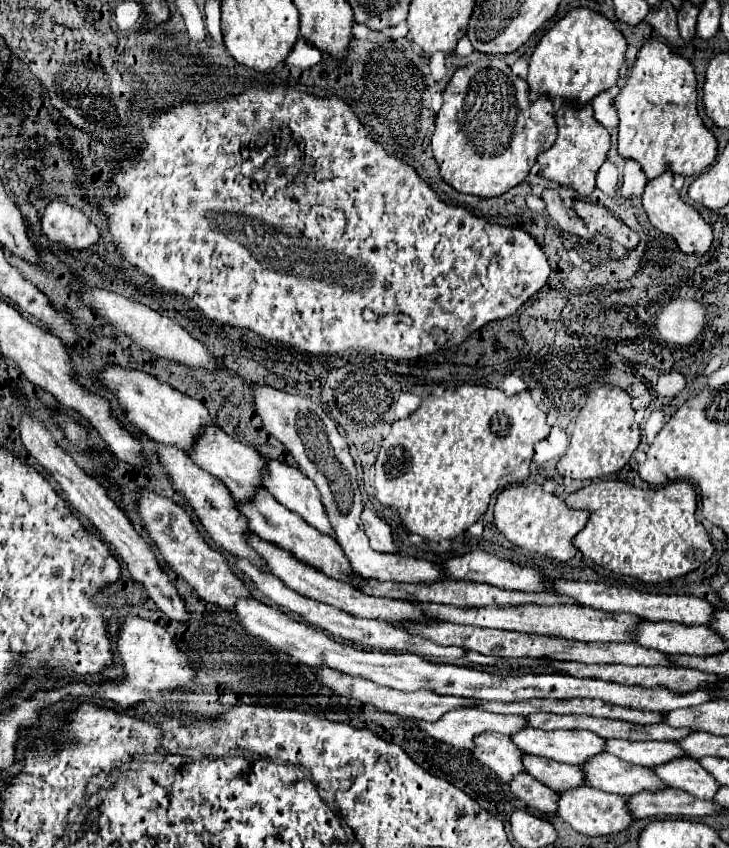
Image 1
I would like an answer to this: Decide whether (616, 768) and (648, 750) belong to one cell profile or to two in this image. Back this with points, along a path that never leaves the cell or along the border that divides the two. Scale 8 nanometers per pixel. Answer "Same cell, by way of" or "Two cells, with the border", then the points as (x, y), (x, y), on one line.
Two cells, with the border (605, 752), (611, 753), (612, 755), (615, 755), (616, 757), (623, 759), (624, 761), (628, 761), (628, 763), (653, 768)

